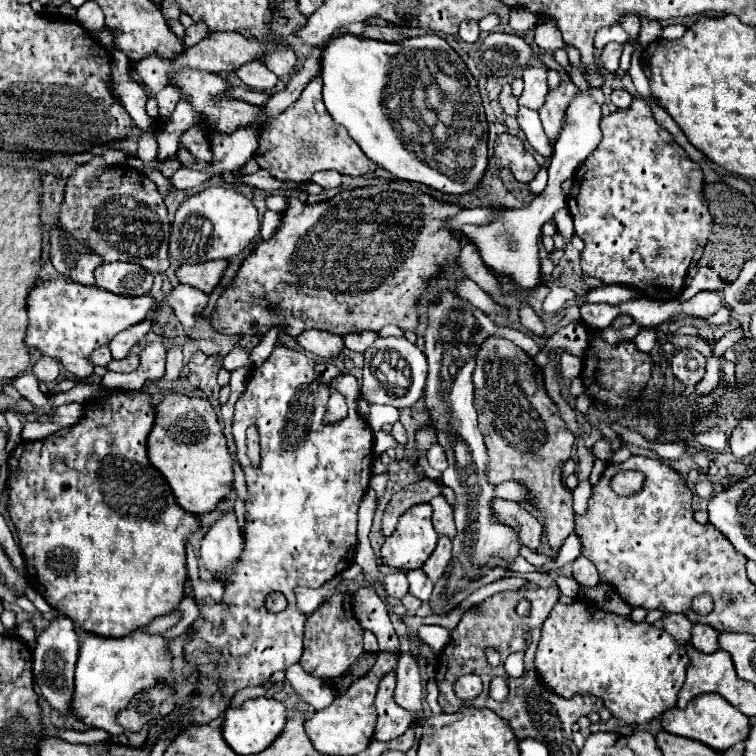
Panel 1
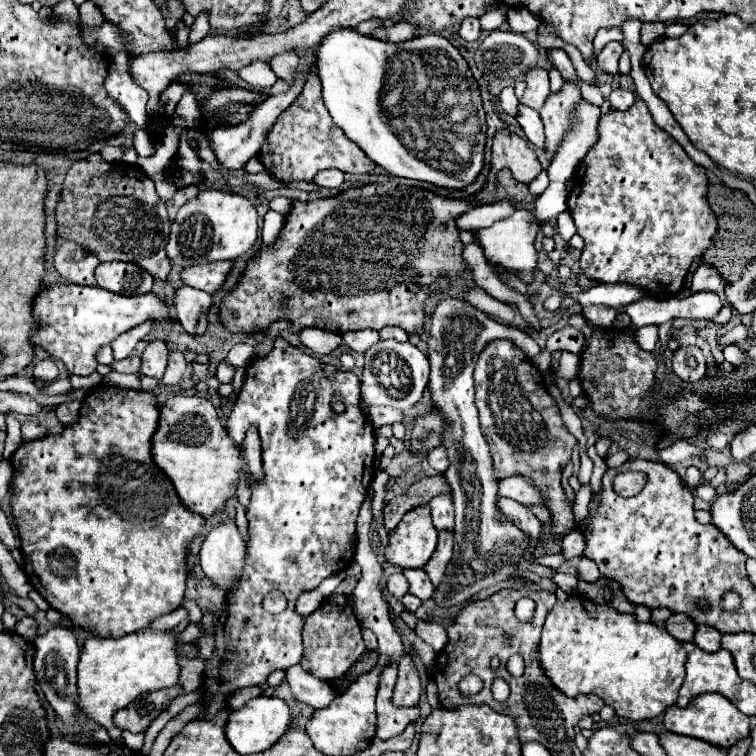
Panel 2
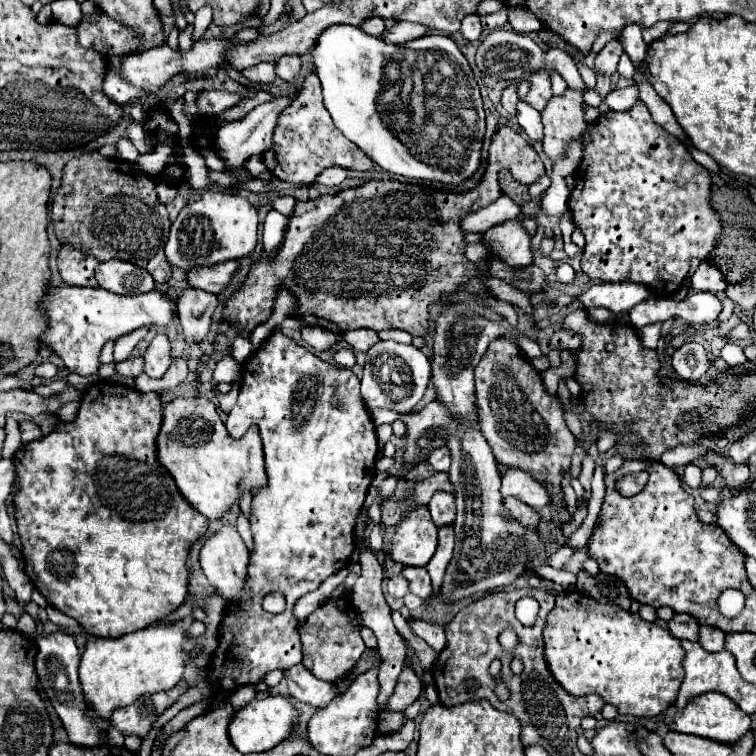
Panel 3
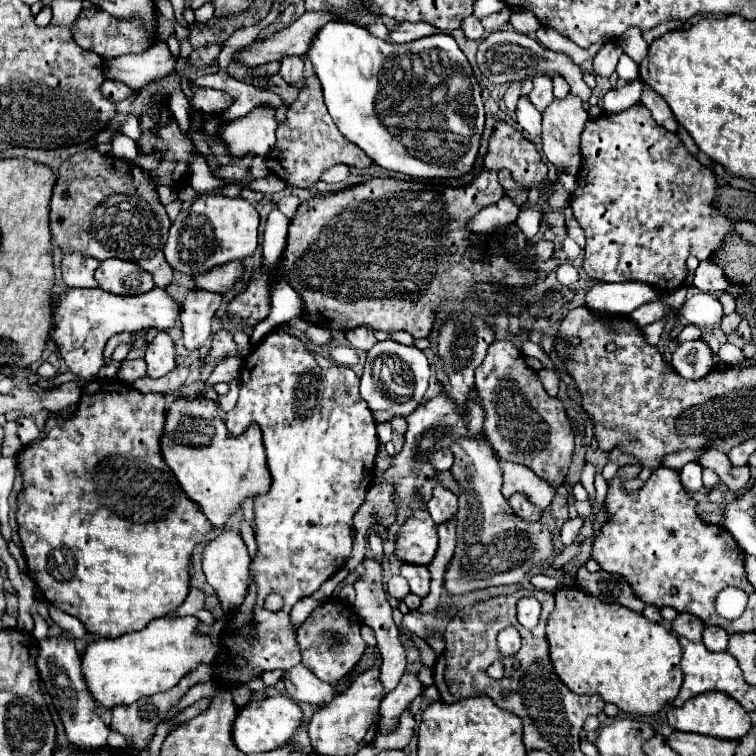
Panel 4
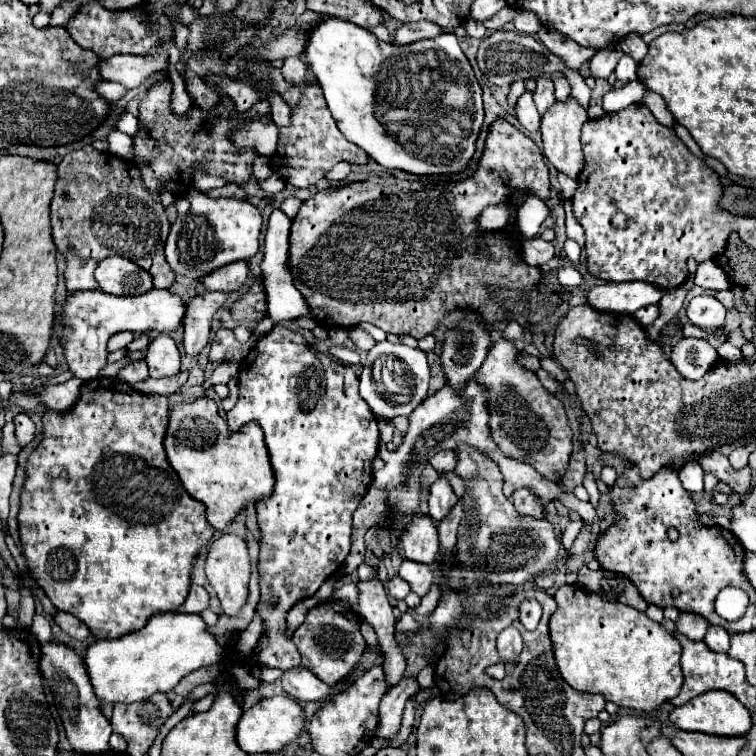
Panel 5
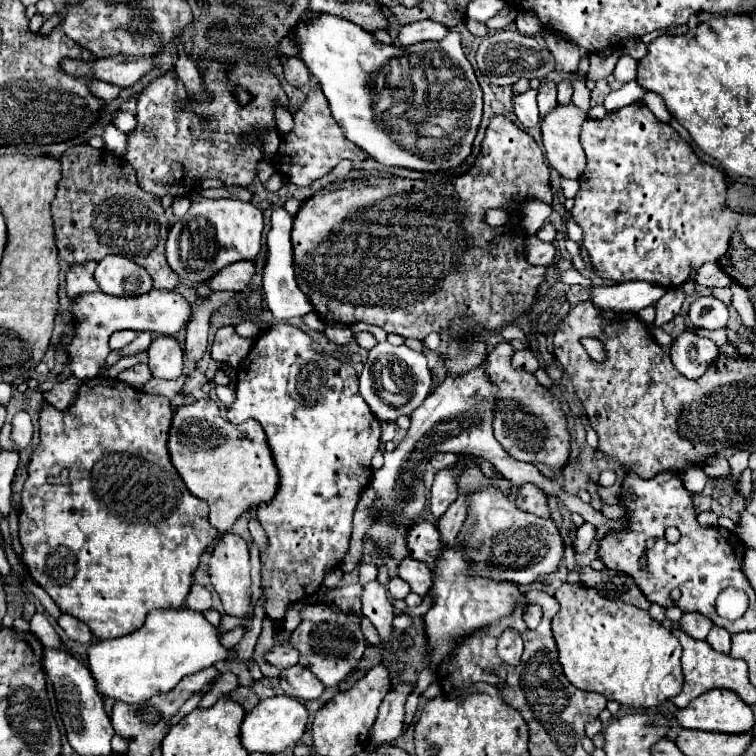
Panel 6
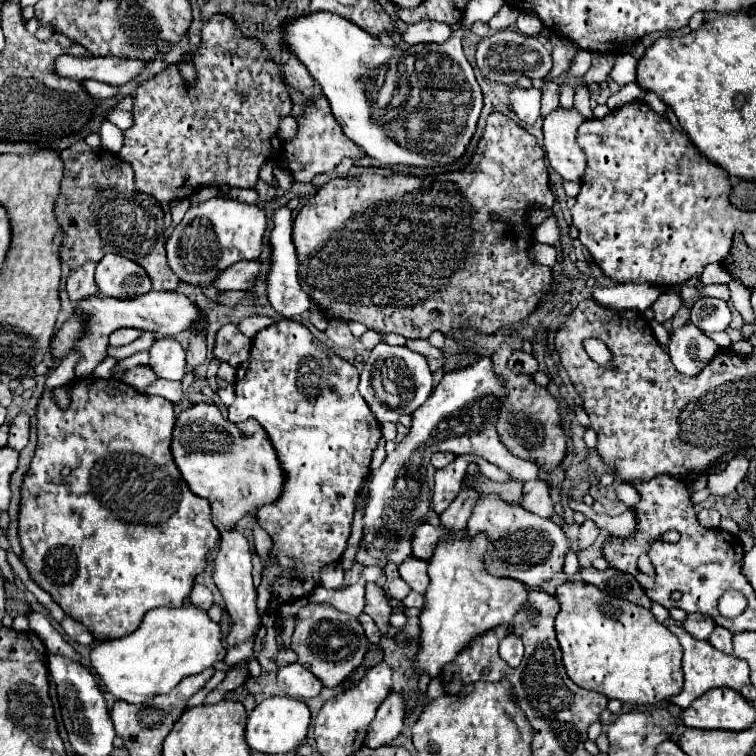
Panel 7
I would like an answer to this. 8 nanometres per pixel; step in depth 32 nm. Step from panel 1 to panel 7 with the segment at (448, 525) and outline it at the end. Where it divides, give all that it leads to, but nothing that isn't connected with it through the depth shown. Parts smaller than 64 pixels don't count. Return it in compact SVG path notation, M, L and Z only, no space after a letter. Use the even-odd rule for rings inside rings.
M472 454L466 456L456 456L456 460L440 470L436 470L434 474L434 490L432 490L432 510L436 514L442 514L448 504L456 498L456 494L460 492L460 482L462 476L468 468L468 464L476 462L476 458Z

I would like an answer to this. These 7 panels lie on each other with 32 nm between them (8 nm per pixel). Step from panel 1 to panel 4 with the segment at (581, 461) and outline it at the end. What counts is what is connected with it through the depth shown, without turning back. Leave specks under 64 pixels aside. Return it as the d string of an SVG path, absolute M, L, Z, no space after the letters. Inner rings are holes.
M586 462L584 464L584 470L582 470L582 476L580 476L580 482L582 482L582 486L586 488L586 492L590 494L590 500L594 498L594 472L596 472L596 468L594 468L594 464L592 462Z

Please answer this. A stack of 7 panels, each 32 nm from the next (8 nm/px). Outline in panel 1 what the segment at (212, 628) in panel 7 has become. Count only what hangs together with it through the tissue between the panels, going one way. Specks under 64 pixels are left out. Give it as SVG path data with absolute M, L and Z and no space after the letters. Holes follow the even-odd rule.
M132 632L124 638L100 638L88 636L78 652L76 672L74 672L74 698L72 714L90 728L106 730L112 736L124 732L116 722L120 710L128 706L132 696L156 684L156 676L168 678L172 658L166 650L168 640L162 636L152 636L144 632Z

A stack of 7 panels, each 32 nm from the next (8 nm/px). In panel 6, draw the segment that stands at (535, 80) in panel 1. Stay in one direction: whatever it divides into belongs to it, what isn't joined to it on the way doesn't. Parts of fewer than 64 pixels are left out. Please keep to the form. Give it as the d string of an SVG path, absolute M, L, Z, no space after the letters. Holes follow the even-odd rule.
M540 80L540 88L538 88L538 110L540 110L540 116L546 116L548 110L552 110L558 100L556 100L556 84L554 80Z

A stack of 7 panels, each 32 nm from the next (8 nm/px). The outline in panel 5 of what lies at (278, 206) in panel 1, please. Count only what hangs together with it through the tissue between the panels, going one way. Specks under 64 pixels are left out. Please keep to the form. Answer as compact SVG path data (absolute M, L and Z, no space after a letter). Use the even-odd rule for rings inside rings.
M288 196L286 200L282 200L280 210L282 210L288 218L294 218L296 212L298 212L298 208L300 208L300 204L302 204L302 202L300 202L296 196Z

